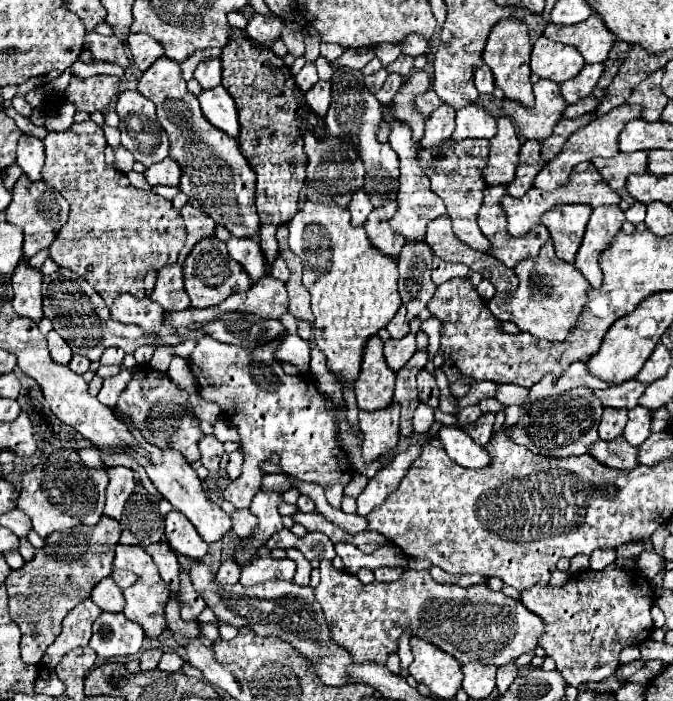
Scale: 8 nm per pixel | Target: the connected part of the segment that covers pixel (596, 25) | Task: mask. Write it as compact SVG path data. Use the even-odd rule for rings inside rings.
M591 15L587 21L577 23L577 25L549 23L543 31L543 37L577 47L585 63L603 63L607 59L607 53L613 41L617 39L605 27L599 15Z

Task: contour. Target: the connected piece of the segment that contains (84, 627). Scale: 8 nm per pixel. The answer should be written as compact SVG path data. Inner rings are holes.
M85 599L75 609L71 609L69 615L63 619L61 633L47 647L41 663L45 667L57 667L57 663L71 649L85 647L89 643L89 639L91 639L91 625L99 617L99 613L101 613L101 609L91 599Z

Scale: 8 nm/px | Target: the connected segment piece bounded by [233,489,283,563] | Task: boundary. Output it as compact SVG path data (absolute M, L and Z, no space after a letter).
M261 489L253 497L249 511L259 519L259 527L257 527L255 535L249 537L249 547L245 551L235 549L233 557L237 557L237 563L247 563L247 559L255 557L255 551L263 545L265 539L269 539L269 535L283 529L283 521L281 521L279 509L277 509L281 501L283 501L283 495L279 491L263 491Z

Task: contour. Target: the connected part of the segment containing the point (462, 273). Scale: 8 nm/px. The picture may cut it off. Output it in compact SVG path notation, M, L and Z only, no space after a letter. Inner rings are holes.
M433 254L431 278L436 286L455 277L467 278L471 273L472 271L467 265L444 262L441 258Z

